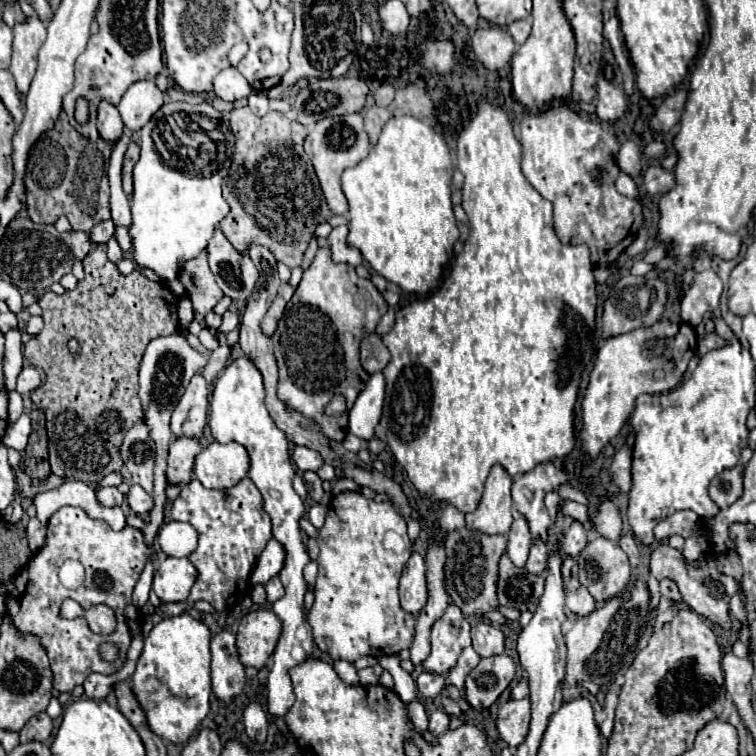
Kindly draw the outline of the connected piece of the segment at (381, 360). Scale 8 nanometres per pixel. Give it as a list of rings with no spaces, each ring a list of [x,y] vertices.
[[[371,333],[363,339],[363,343],[361,343],[361,363],[363,363],[363,367],[369,375],[383,371],[387,367],[389,359],[391,359],[391,353],[383,345],[383,341],[377,333]]]

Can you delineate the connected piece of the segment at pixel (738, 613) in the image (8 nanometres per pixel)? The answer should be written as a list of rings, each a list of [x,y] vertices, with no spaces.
[[[741,589],[731,597],[729,609],[731,609],[731,613],[741,621],[741,625],[747,623],[747,613],[745,613],[745,605],[743,605],[743,593],[741,593]]]

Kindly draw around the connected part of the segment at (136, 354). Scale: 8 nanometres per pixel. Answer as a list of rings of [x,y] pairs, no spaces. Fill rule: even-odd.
[[[95,245],[95,247],[89,251],[89,255],[83,259],[85,277],[83,277],[83,281],[79,281],[79,285],[77,285],[73,291],[67,291],[67,293],[63,293],[63,295],[55,295],[53,291],[47,291],[45,295],[41,295],[39,305],[41,305],[41,309],[43,309],[45,327],[43,327],[43,331],[37,335],[37,339],[31,341],[31,343],[27,343],[25,349],[23,349],[23,355],[25,355],[35,367],[39,367],[39,369],[45,371],[45,383],[43,383],[39,389],[35,389],[35,391],[31,393],[31,399],[33,399],[33,403],[35,403],[37,407],[41,407],[41,409],[45,411],[45,417],[47,417],[47,437],[49,437],[49,463],[51,463],[51,473],[53,473],[53,475],[59,475],[59,477],[65,477],[65,479],[99,481],[99,479],[103,479],[103,477],[109,475],[109,473],[119,473],[119,471],[121,471],[123,461],[121,461],[121,455],[119,455],[119,447],[121,447],[121,443],[123,443],[127,431],[129,431],[137,421],[143,421],[141,401],[139,401],[139,395],[137,395],[137,389],[139,389],[137,371],[139,371],[139,363],[141,363],[141,357],[143,357],[143,353],[145,353],[145,347],[149,345],[151,339],[157,339],[157,337],[161,337],[161,335],[173,335],[173,333],[179,331],[177,299],[175,299],[175,295],[167,289],[167,285],[165,285],[165,283],[159,283],[159,281],[147,279],[147,277],[141,275],[137,269],[135,269],[131,275],[127,275],[127,277],[119,275],[115,263],[111,263],[111,261],[107,259],[105,249],[107,249],[105,245]],[[71,337],[79,339],[79,343],[81,343],[81,355],[79,355],[75,361],[73,361],[73,357],[71,357],[69,351],[67,351],[67,341],[69,341]]]

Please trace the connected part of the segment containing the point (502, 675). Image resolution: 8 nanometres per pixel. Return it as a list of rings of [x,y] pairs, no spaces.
[[[509,655],[481,659],[465,679],[465,699],[473,709],[491,707],[515,677],[515,663]]]

